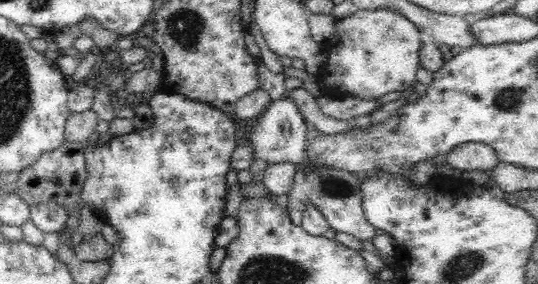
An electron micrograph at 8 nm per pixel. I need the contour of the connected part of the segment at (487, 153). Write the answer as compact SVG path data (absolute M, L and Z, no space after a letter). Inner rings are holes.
M464 142L446 153L446 165L456 170L491 170L498 163L496 151L482 142Z

